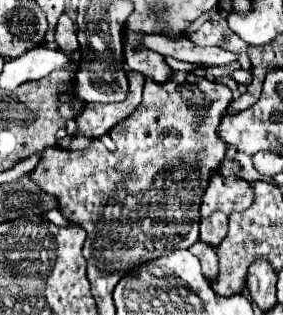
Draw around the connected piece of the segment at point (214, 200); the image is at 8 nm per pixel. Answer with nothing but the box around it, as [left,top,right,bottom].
[201,172,253,218]

